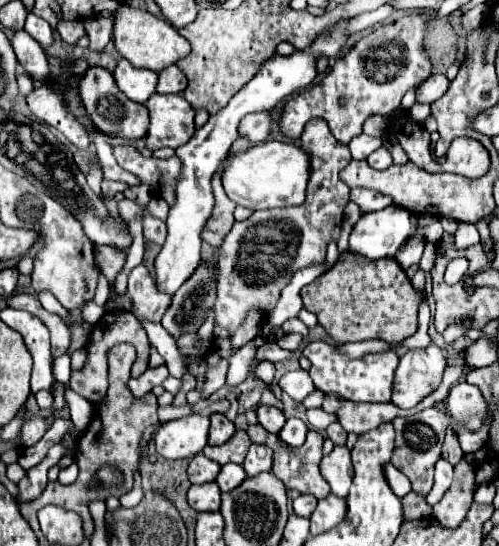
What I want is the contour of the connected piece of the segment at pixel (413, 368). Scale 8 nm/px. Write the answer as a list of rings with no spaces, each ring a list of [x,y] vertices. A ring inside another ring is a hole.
[[[432,342],[426,348],[408,350],[396,368],[392,402],[398,408],[414,408],[424,396],[434,392],[442,380],[446,358]]]

